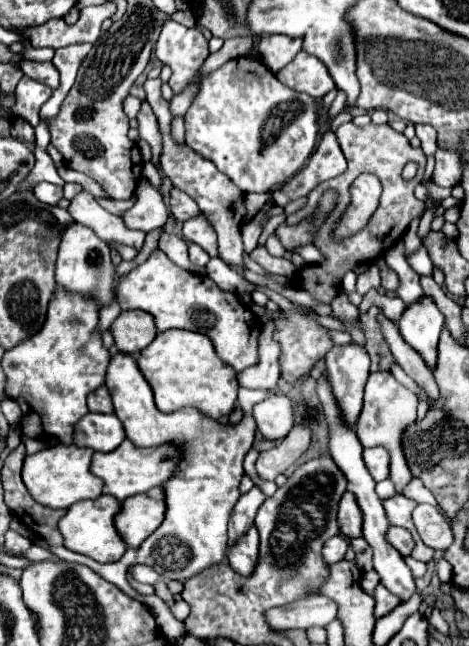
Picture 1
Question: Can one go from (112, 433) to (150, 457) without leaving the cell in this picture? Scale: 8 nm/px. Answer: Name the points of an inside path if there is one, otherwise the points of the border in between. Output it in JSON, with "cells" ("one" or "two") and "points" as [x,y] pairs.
{"cells":"two","points":[[95,451],[105,453],[113,452],[126,439]]}

